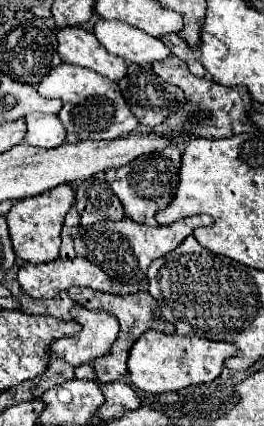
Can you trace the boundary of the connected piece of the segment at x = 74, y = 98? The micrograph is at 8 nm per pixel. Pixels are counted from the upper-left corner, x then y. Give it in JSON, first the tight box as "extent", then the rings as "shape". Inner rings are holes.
{"extent":[38,64,138,140],"shape":[[[72,64],[56,66],[38,84],[38,94],[44,98],[60,98],[64,102],[62,110],[58,112],[58,118],[64,124],[66,132],[76,134],[80,140],[120,138],[130,134],[138,126],[136,116],[128,110],[128,104],[120,94],[118,84],[80,66]]]}

